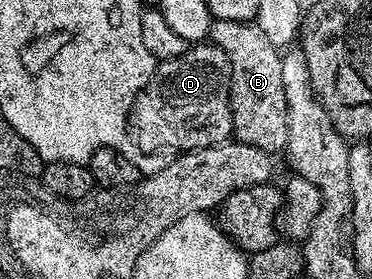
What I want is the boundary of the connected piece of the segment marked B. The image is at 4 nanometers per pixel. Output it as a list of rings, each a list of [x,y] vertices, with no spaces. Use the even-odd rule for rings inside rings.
[[[234,20],[213,21],[208,33],[211,45],[226,52],[226,60],[230,60],[232,69],[232,132],[235,141],[250,144],[254,148],[262,148],[267,154],[279,155],[288,144],[288,105],[286,104],[286,88],[282,88],[281,51],[270,40],[266,40],[266,32],[257,26],[255,21],[235,22]]]

